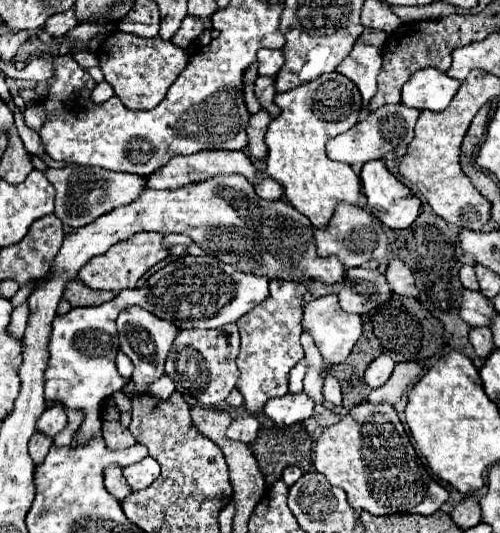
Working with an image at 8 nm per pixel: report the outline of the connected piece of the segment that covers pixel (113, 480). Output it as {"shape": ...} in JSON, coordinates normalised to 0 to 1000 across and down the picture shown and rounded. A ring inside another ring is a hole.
{"shape":[[[214,874],[214,878],[206,882],[206,893],[210,893],[210,916],[214,916],[238,942],[246,942],[246,934],[254,934],[254,927],[262,927],[262,923],[254,919],[254,904],[250,904],[238,874]]]}

